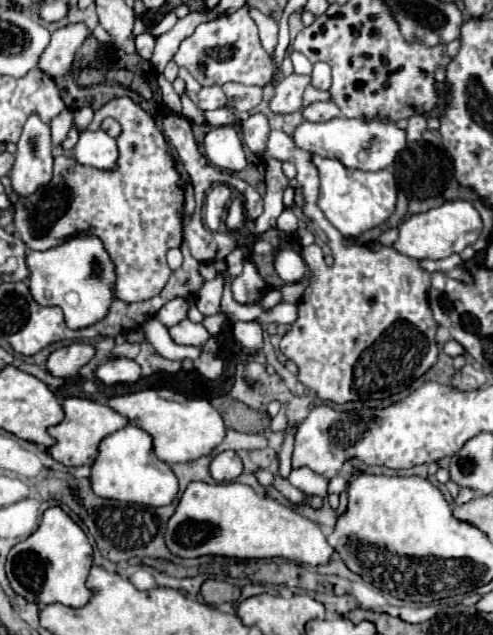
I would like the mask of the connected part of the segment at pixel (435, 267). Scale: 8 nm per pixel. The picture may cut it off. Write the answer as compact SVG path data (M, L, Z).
M457 253L451 255L451 257L445 257L441 261L431 261L431 259L421 261L421 267L429 269L429 271L449 271L449 269L453 269L457 265L461 265L461 257Z

